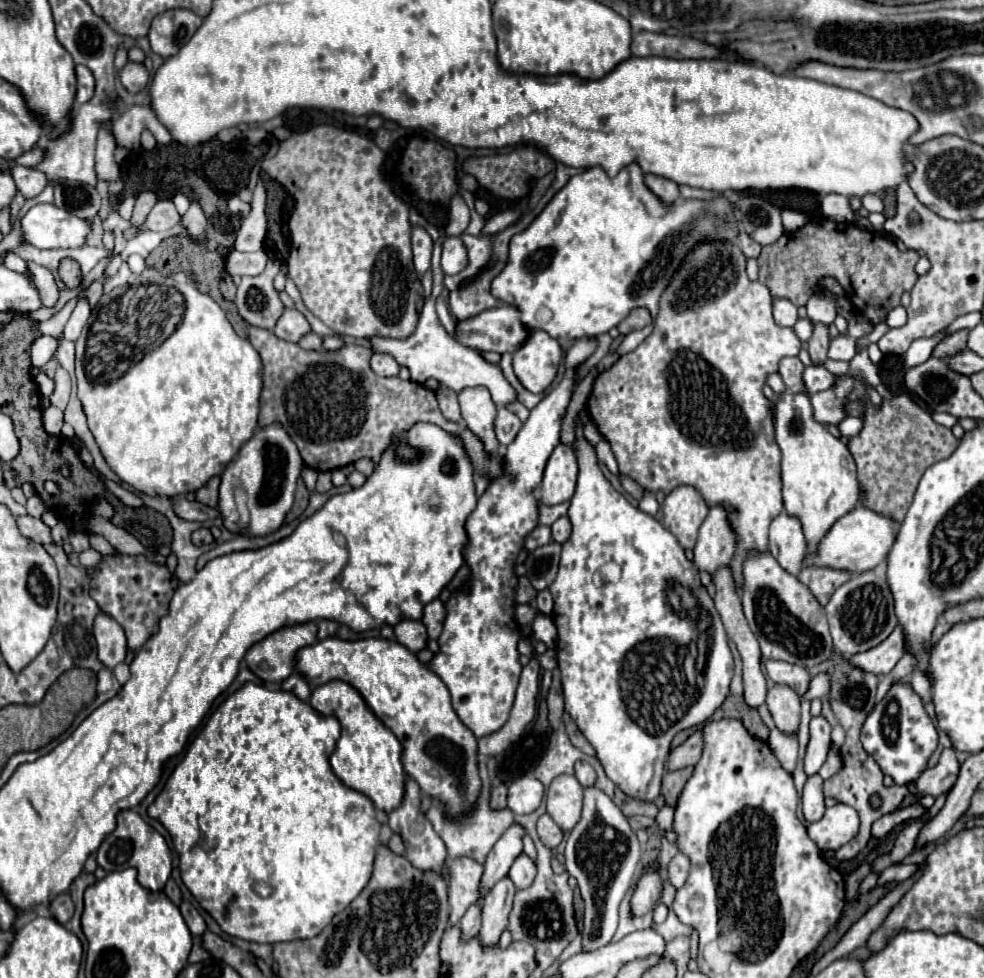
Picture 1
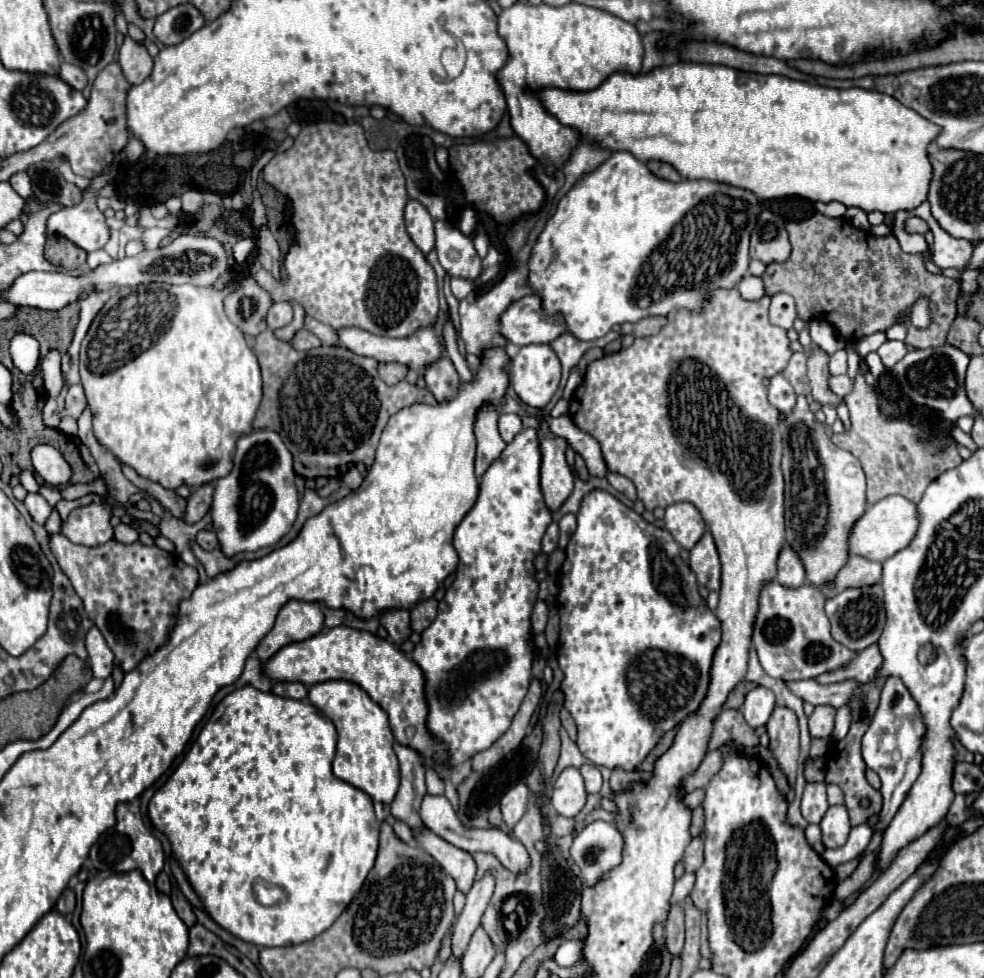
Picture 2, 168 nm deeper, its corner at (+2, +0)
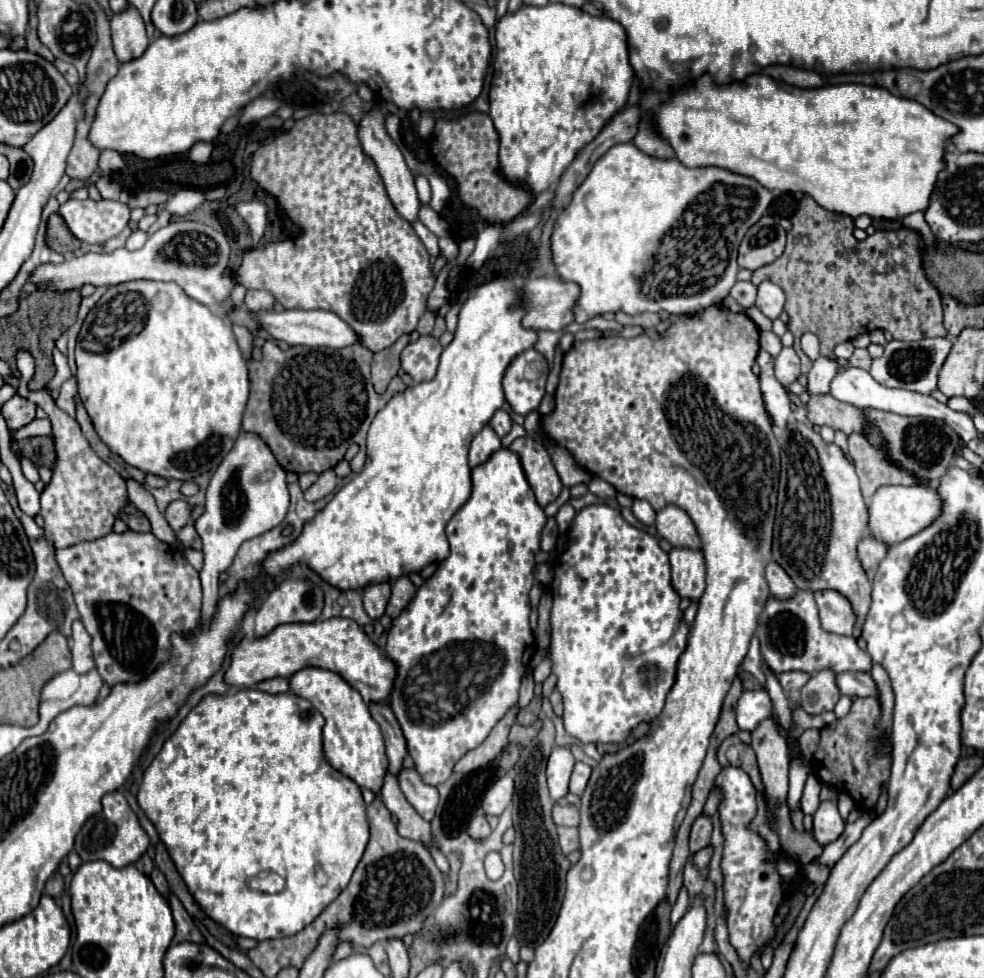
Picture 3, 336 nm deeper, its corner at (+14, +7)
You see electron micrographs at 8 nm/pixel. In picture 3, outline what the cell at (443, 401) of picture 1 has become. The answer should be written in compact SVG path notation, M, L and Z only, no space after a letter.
M421 336L417 342L409 342L401 352L401 368L413 378L415 384L433 380L439 366L439 356L443 348L437 338Z

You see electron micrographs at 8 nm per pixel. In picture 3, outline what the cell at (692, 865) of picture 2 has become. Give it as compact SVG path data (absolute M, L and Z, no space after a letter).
M699 816L693 822L691 834L689 834L689 850L691 850L691 854L705 848L709 844L709 836L711 836L711 820L707 816Z

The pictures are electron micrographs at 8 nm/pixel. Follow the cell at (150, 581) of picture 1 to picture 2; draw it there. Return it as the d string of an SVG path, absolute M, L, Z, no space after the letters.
M57 533L51 535L51 551L83 599L87 617L111 647L115 667L121 667L123 673L133 671L169 641L169 633L177 623L179 603L189 599L199 585L195 567L183 563L175 553L167 553L157 545L143 545L141 541L125 545L111 539L93 549L71 543L65 535Z

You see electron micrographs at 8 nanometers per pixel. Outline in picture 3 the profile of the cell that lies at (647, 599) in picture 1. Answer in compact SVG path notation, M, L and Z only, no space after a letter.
M591 504L579 510L573 518L573 524L569 528L569 544L567 550L561 554L559 562L555 564L555 576L551 584L553 594L553 608L551 608L551 672L557 676L557 690L563 696L563 724L569 736L579 740L581 744L621 744L627 740L631 730L639 726L641 722L651 722L661 714L661 708L665 704L667 694L671 692L675 680L677 680L677 664L681 658L681 652L687 648L687 636L689 636L689 624L683 618L683 612L679 608L681 596L671 584L671 568L669 568L669 556L659 548L659 540L649 536L647 532L631 526L627 520L623 520L621 512L617 508L611 508L609 504Z

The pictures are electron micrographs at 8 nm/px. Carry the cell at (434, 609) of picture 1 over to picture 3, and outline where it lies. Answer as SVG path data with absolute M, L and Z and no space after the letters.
M407 576L397 578L393 582L393 594L391 594L391 600L387 604L387 616L397 618L409 606L409 600L413 600L415 592L417 592L417 588Z

